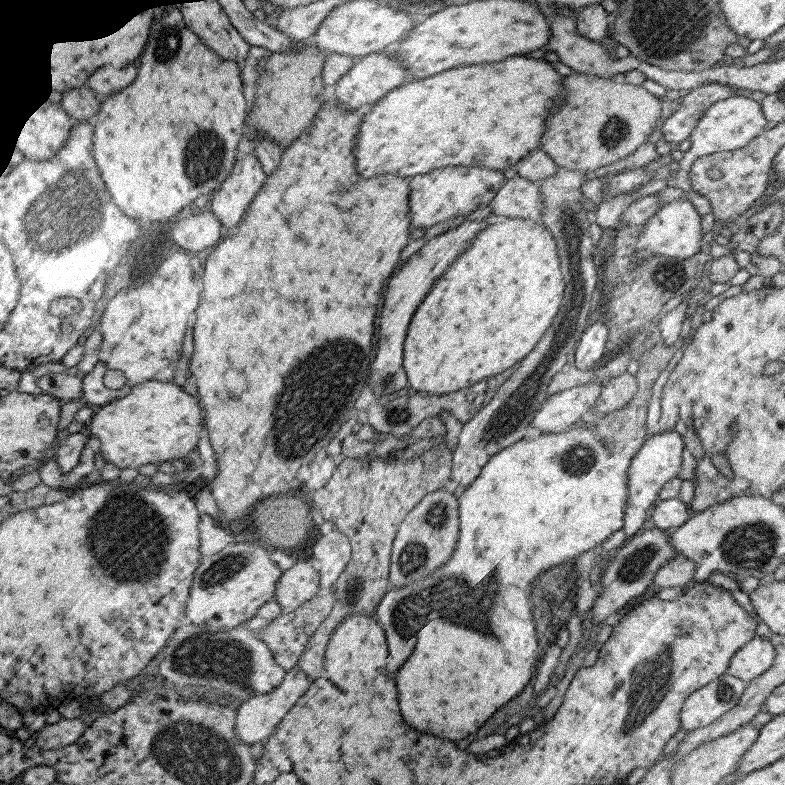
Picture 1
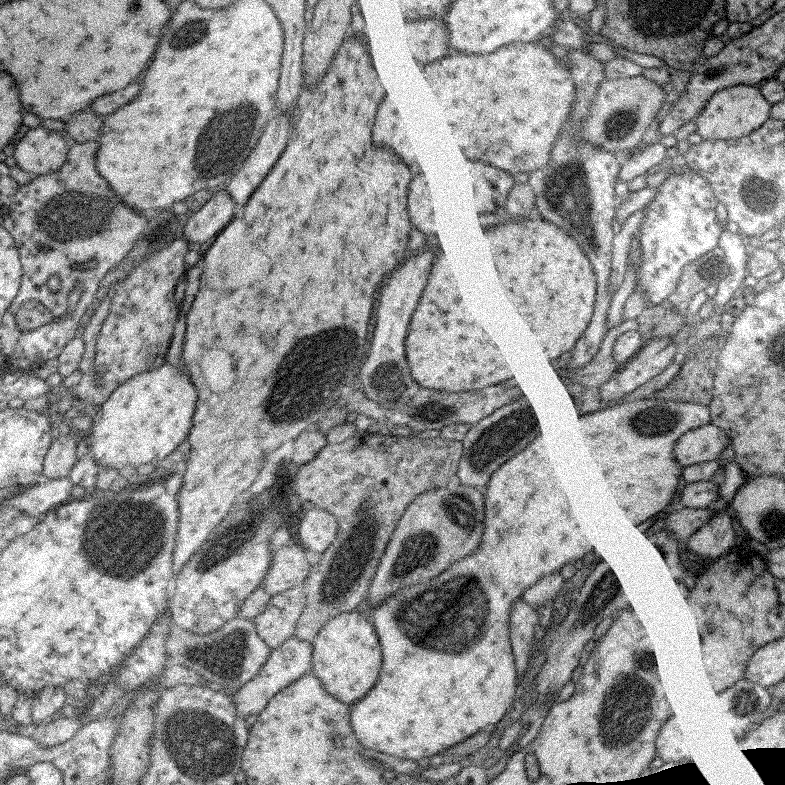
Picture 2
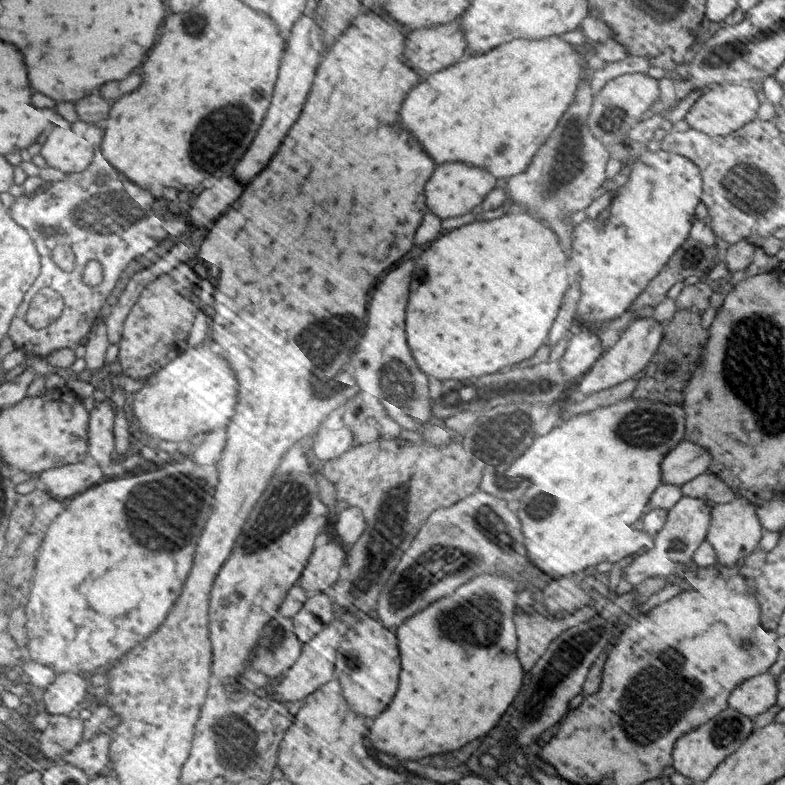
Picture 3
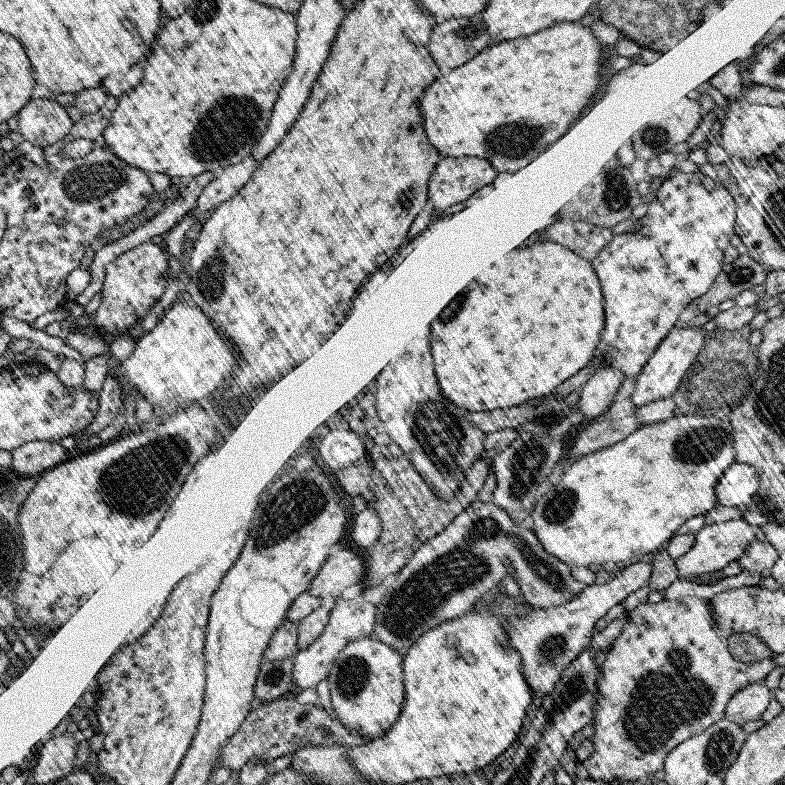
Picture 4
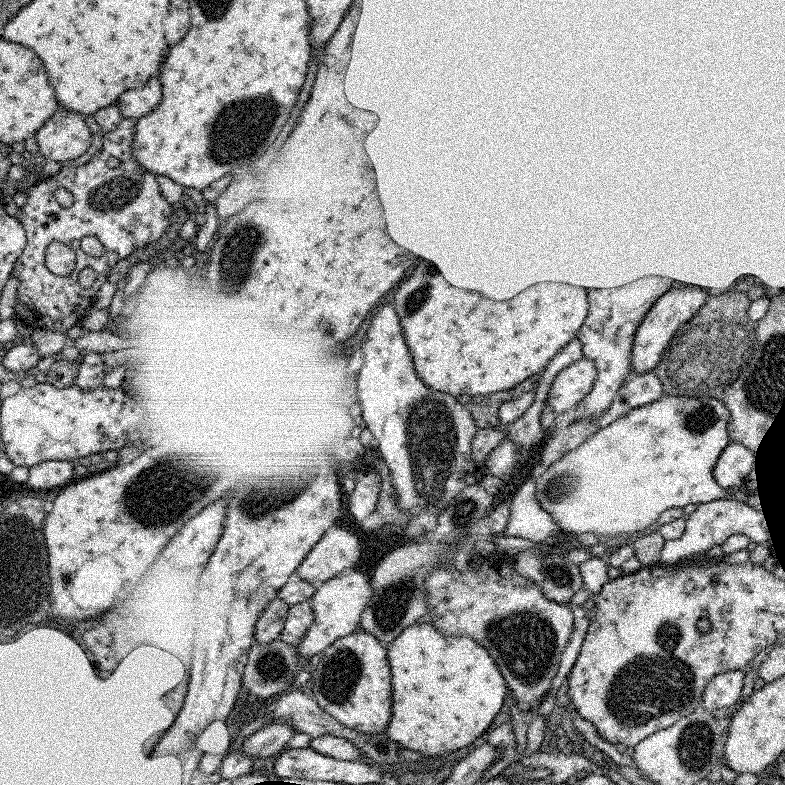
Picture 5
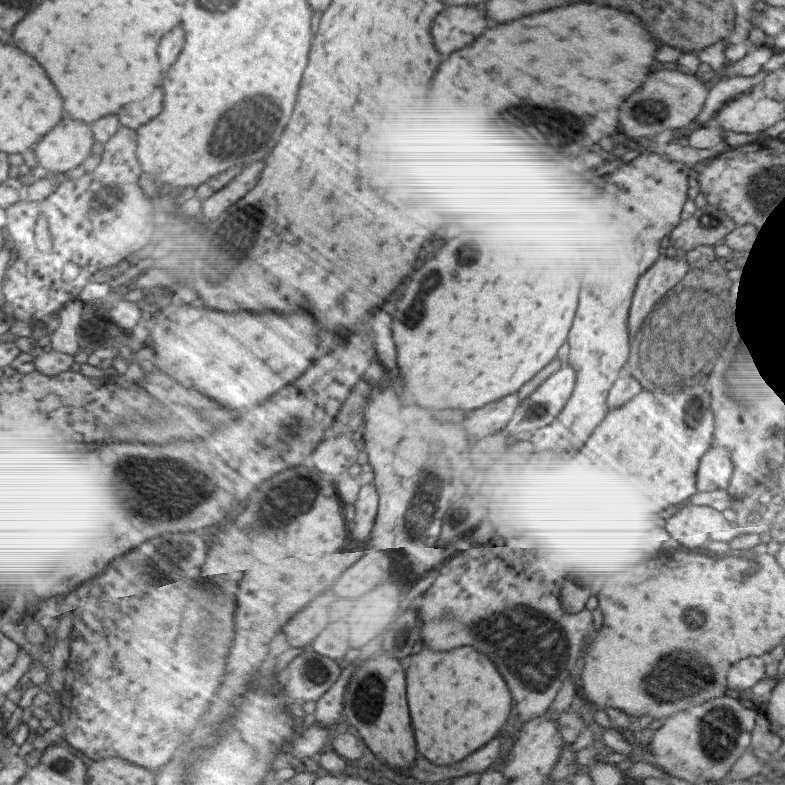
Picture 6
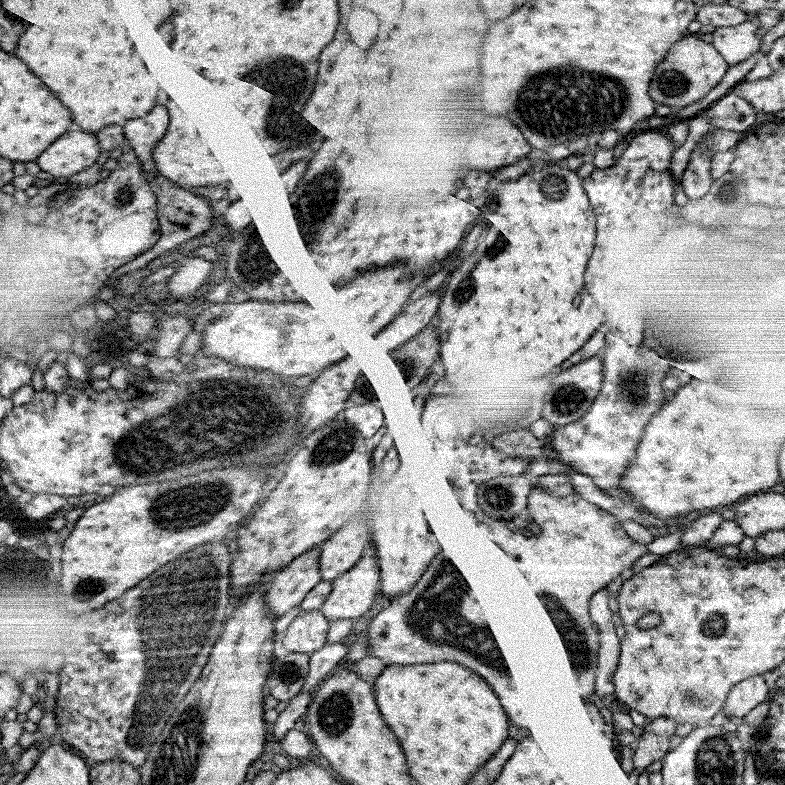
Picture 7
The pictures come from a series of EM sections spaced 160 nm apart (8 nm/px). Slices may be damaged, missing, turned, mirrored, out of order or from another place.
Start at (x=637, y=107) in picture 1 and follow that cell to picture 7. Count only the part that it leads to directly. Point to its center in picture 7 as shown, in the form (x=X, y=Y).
(x=691, y=70)

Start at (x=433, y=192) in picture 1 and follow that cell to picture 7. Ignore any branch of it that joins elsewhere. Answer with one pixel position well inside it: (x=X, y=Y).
(x=497, y=143)

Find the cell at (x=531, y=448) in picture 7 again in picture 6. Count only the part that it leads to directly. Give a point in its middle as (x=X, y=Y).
(x=486, y=452)

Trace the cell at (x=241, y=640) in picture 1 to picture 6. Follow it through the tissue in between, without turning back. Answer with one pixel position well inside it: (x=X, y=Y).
(x=304, y=626)

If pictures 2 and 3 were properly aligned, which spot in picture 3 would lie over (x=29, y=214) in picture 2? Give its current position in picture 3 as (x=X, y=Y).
(x=50, y=210)

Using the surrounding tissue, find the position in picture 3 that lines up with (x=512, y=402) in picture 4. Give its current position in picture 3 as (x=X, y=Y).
(x=481, y=374)

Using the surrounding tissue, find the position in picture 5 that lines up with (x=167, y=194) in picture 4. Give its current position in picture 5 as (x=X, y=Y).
(x=182, y=210)

